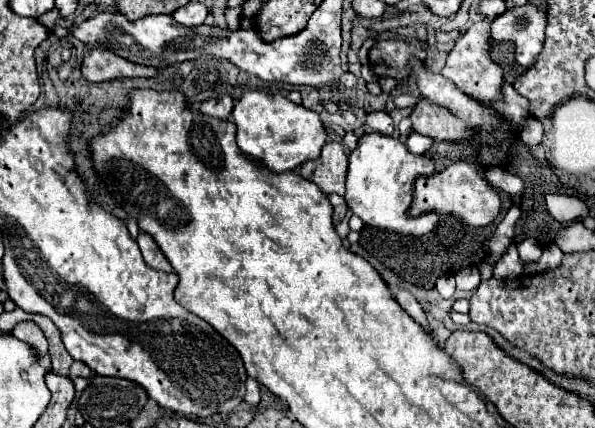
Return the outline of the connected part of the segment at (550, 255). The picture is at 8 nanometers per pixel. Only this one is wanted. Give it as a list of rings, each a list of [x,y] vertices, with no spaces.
[[[551,244],[549,248],[545,248],[541,260],[539,260],[537,264],[525,268],[525,272],[527,272],[527,274],[537,274],[537,272],[553,270],[553,268],[557,268],[557,266],[561,264],[561,256],[563,256],[563,252],[559,250],[559,246],[557,246],[557,244]]]

